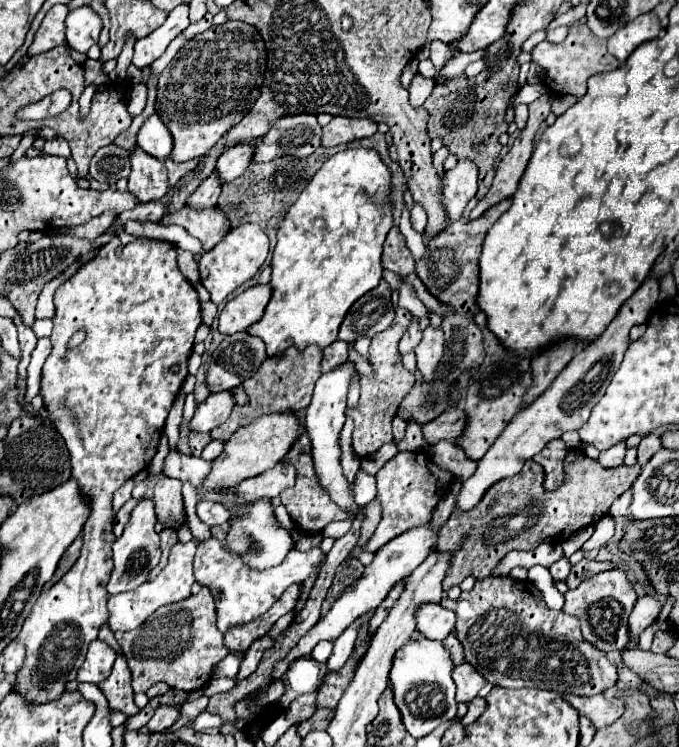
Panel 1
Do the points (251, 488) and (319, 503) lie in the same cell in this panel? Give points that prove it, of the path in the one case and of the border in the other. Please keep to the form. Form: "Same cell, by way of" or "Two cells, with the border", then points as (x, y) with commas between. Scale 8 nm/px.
Two cells, with the border (279, 497), (284, 491), (291, 489), (296, 484), (296, 466), (293, 466), (293, 463), (290, 463), (288, 460), (285, 459)

